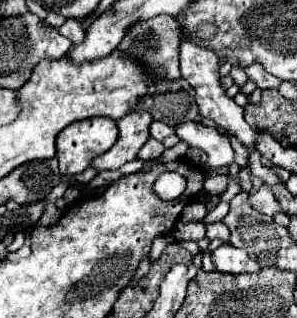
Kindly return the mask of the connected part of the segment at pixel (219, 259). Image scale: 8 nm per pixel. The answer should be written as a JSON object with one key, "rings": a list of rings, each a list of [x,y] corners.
{"rings":[[[222,244],[212,252],[212,262],[218,272],[242,274],[242,272],[258,272],[260,264],[252,260],[242,248],[234,248],[232,244]]]}

